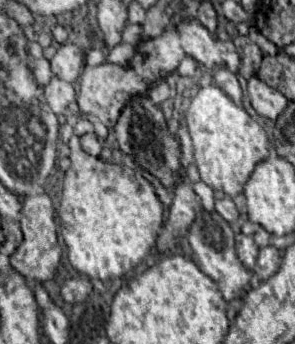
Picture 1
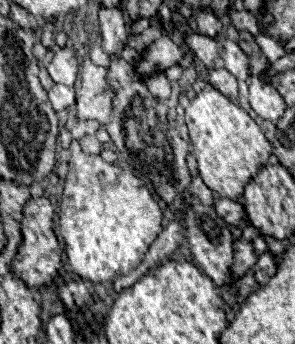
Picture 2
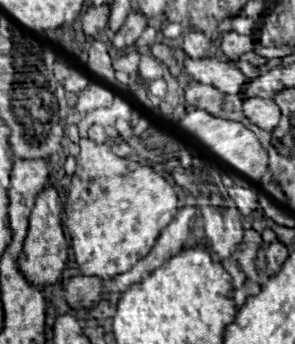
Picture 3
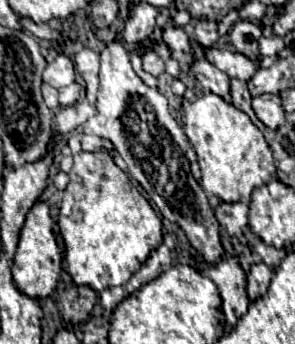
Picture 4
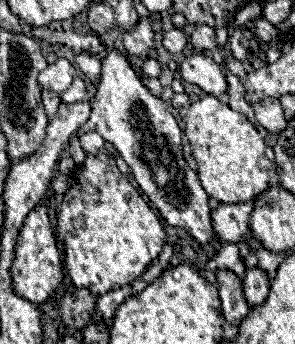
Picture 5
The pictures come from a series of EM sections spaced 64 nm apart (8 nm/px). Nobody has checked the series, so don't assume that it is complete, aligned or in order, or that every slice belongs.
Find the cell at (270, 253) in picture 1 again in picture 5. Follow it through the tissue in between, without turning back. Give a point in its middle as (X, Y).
(256, 283)

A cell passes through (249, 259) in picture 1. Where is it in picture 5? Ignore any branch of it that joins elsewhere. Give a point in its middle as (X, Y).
(235, 308)

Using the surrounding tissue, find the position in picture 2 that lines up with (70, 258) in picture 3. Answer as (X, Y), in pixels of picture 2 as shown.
(64, 266)

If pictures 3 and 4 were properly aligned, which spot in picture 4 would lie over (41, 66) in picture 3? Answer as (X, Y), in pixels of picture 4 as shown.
(30, 81)

